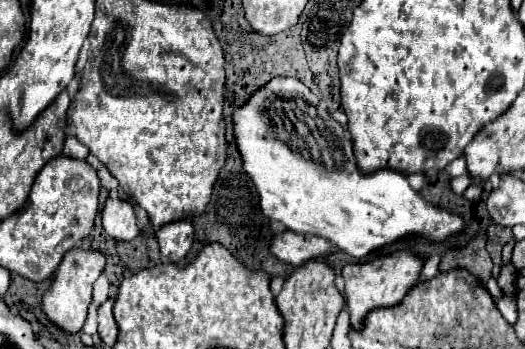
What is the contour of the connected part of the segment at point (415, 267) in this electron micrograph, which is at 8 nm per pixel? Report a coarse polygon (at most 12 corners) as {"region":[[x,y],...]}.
{"region":[[411,251],[345,265],[349,323],[393,307],[417,283],[423,259]]}

